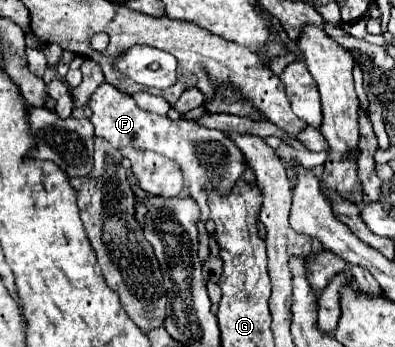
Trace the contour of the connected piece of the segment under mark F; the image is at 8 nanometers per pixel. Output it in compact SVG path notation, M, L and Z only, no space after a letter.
M102 83L94 91L88 107L94 113L92 123L96 127L96 135L110 141L116 149L130 145L136 149L148 149L160 153L176 161L182 167L184 185L190 197L196 199L200 205L202 221L206 221L210 213L206 199L212 187L218 187L220 193L228 193L232 185L240 179L244 169L248 167L240 149L236 149L236 145L232 145L232 141L228 141L228 137L222 131L200 127L196 121L184 121L184 119L172 121L162 115L150 115L142 111L130 95L124 95L110 83Z

